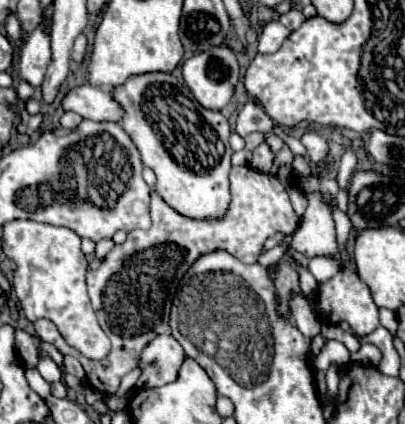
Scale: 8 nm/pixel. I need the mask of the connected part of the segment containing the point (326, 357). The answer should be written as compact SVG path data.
M328 340L326 346L322 348L322 352L316 356L314 360L314 366L322 372L326 372L330 368L330 364L336 364L336 366L346 366L350 363L350 352L348 348L339 342L338 340Z

